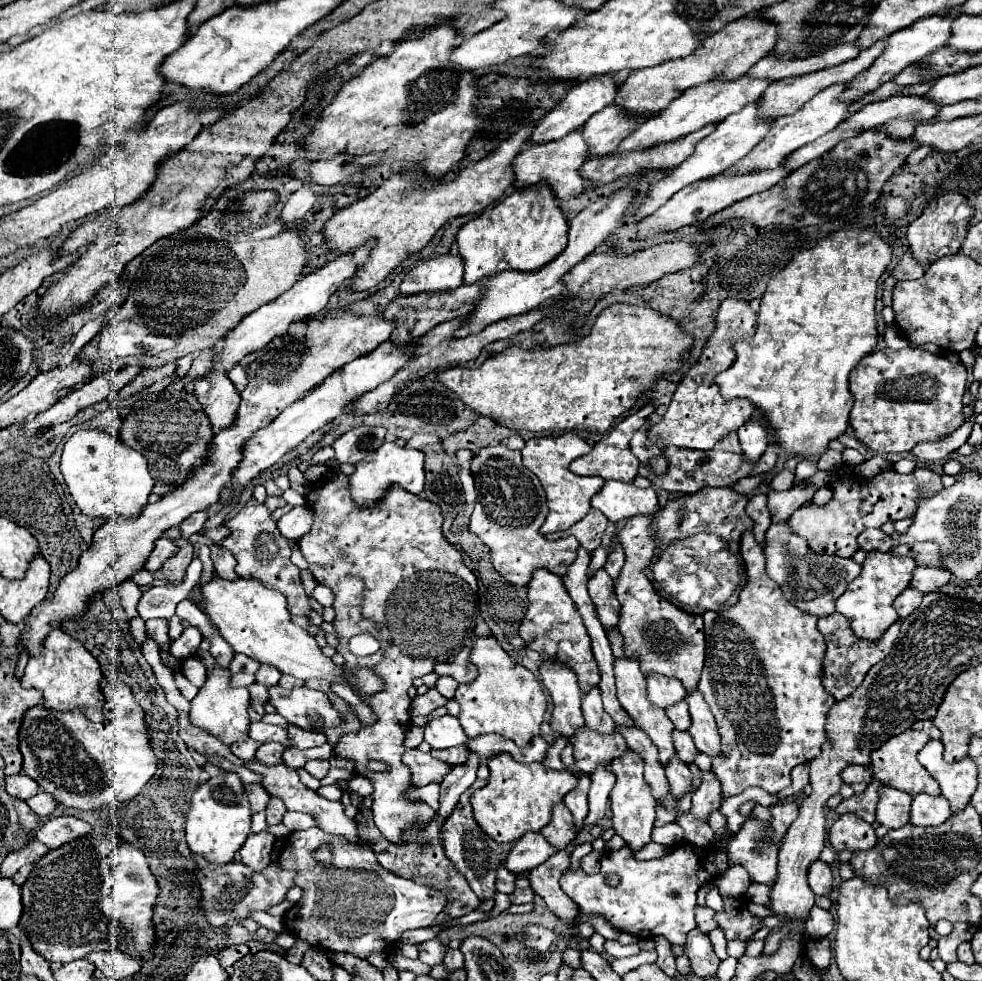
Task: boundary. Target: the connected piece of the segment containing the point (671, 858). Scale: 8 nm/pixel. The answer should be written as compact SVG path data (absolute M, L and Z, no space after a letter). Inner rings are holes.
M677 842L669 848L669 854L661 856L661 858L653 858L647 862L639 862L633 858L633 852L623 846L619 850L607 850L603 852L601 858L601 870L597 874L585 874L583 870L569 870L561 876L561 888L567 896L571 896L575 900L575 904L581 908L581 912L585 914L603 914L617 930L633 934L637 938L653 938L653 936L665 936L673 946L685 944L687 934L697 928L695 922L695 910L697 910L697 902L695 902L695 894L703 884L713 882L721 872L717 866L717 854L721 850L717 846L709 846L709 848L697 848L691 846L687 842ZM615 874L619 878L617 886L609 886L607 884L607 876Z

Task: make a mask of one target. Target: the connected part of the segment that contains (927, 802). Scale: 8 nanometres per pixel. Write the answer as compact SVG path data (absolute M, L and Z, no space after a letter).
M921 792L913 798L909 822L915 826L939 826L949 816L951 816L951 808L949 808L947 798Z

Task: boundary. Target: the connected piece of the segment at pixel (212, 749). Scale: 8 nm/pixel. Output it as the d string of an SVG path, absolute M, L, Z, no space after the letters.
M179 712L179 736L183 738L183 742L187 746L195 748L201 754L205 754L205 752L207 754L219 754L219 756L225 756L227 760L239 764L239 760L227 750L227 744L221 742L217 736L209 734L207 730L191 724L187 712Z

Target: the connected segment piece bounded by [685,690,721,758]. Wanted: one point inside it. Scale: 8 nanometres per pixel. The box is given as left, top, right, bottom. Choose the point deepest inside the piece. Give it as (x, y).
(703, 729)

